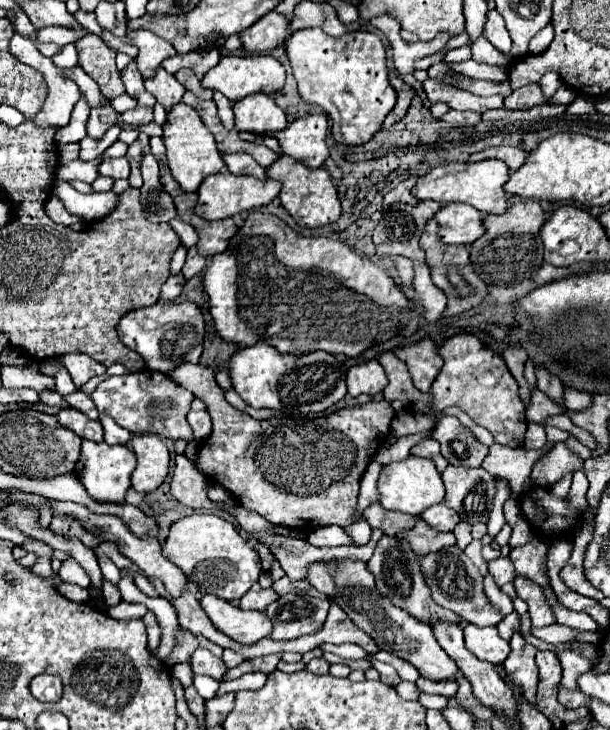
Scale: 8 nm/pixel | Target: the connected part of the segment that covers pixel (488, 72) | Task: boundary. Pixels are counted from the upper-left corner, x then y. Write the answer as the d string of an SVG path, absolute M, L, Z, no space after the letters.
M473 59L463 61L463 63L449 63L449 69L453 73L471 77L471 79L485 79L485 81L505 81L507 79L507 69L505 67L491 67L491 65L481 65Z

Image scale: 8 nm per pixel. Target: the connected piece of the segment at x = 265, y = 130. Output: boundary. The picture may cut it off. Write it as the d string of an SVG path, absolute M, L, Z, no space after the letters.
M253 93L233 103L235 127L239 131L251 131L259 135L273 135L287 127L287 117L273 97L265 93Z

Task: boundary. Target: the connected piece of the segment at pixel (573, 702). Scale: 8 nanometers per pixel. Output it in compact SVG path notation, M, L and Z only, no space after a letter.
M561 687L559 701L565 707L583 707L583 705L587 705L587 695L583 695L581 691L569 691L569 689Z

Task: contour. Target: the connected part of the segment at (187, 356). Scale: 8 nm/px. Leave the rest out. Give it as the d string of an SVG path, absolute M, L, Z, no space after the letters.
M155 303L149 307L125 313L117 327L119 339L129 349L137 351L149 369L169 373L181 363L197 363L203 351L205 321L195 303Z

